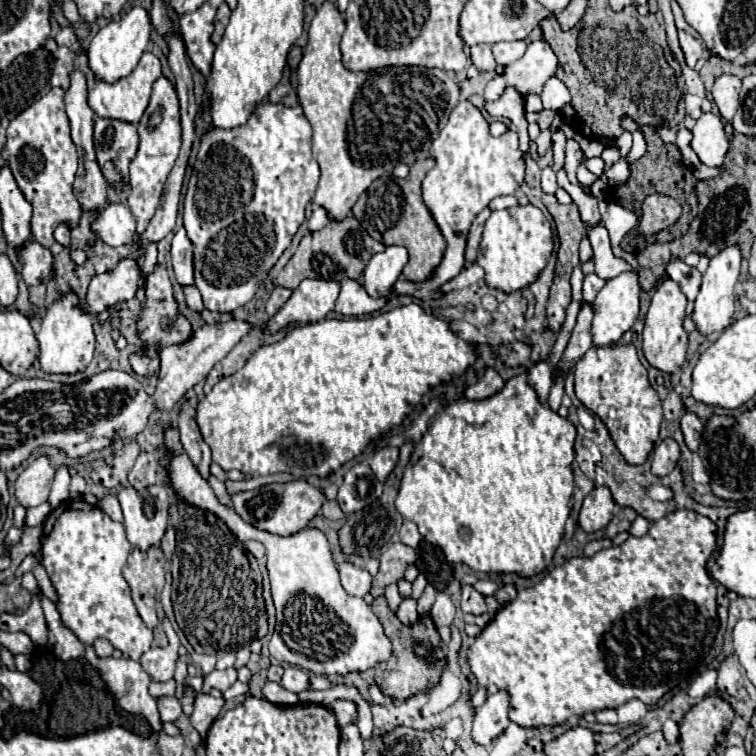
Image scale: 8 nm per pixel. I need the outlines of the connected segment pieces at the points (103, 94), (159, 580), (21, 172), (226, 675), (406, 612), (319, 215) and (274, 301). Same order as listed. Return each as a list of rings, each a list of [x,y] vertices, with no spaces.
[[[146,51],[140,57],[140,63],[136,65],[136,69],[130,75],[114,81],[114,83],[106,83],[106,81],[98,79],[96,85],[94,85],[94,89],[88,91],[88,105],[92,107],[92,111],[98,117],[108,117],[108,119],[120,119],[120,121],[128,121],[128,123],[138,123],[140,117],[142,117],[142,113],[148,107],[152,85],[154,85],[154,81],[160,75],[162,75],[162,65],[160,65],[158,57]]]
[[[150,547],[150,551],[132,549],[122,571],[130,585],[136,611],[150,629],[160,625],[156,615],[156,601],[164,589],[166,563],[168,561],[160,547]]]
[[[50,89],[40,101],[24,109],[6,131],[8,143],[8,165],[14,173],[18,187],[22,189],[24,197],[34,207],[32,215],[32,237],[44,247],[52,247],[56,243],[54,229],[66,223],[74,229],[80,223],[82,207],[72,193],[72,183],[78,167],[78,153],[70,139],[70,125],[64,113],[64,91]]]
[[[214,669],[204,677],[202,693],[210,693],[210,689],[220,689],[226,691],[232,683],[236,681],[236,671],[234,669]]]
[[[402,597],[396,615],[398,615],[398,619],[400,619],[404,625],[412,625],[412,623],[418,619],[416,599],[414,599],[414,597]]]
[[[312,205],[312,217],[308,219],[308,229],[310,231],[318,231],[322,227],[326,227],[326,223],[330,223],[330,217],[328,217],[328,211],[320,205]]]
[[[276,287],[274,291],[272,291],[272,295],[270,295],[270,299],[268,299],[268,303],[266,303],[266,313],[270,315],[270,317],[274,317],[276,315],[276,311],[288,301],[288,297],[292,295],[292,291],[290,289],[286,289],[286,287]]]

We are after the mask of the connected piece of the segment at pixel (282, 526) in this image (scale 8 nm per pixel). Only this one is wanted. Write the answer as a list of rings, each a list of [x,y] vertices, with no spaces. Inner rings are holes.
[[[302,479],[290,483],[272,483],[254,491],[242,491],[232,495],[232,507],[246,523],[270,531],[274,535],[292,535],[304,529],[310,523],[310,519],[320,511],[322,503],[324,503],[322,491],[308,485]]]

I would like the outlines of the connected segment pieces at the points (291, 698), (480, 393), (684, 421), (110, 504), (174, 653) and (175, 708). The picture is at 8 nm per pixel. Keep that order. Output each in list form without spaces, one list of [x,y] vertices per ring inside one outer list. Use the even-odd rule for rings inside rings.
[[[265,682],[263,696],[270,702],[276,703],[277,705],[292,706],[298,703],[298,696],[296,693],[284,689],[276,682]]]
[[[486,367],[486,369],[480,369],[480,373],[476,377],[476,383],[472,387],[466,387],[464,397],[468,397],[468,399],[486,399],[486,397],[494,395],[496,391],[500,391],[502,387],[504,387],[504,381],[502,381],[498,369]]]
[[[684,409],[684,415],[680,419],[680,427],[682,427],[682,433],[684,433],[684,441],[688,445],[690,451],[696,451],[698,449],[698,443],[700,443],[700,437],[702,437],[702,421],[690,413],[688,409]]]
[[[106,493],[104,497],[98,499],[98,507],[108,515],[112,517],[114,521],[122,521],[122,509],[120,509],[120,503],[116,499],[114,493]]]
[[[168,619],[162,621],[162,627],[170,639],[170,645],[164,649],[154,649],[154,651],[146,651],[140,659],[144,671],[154,679],[154,681],[168,681],[174,675],[174,665],[178,659],[178,647],[180,647],[180,639],[174,633],[172,625]]]
[[[164,697],[158,701],[158,709],[160,709],[160,717],[162,721],[176,721],[182,715],[182,707],[180,701],[174,697]]]

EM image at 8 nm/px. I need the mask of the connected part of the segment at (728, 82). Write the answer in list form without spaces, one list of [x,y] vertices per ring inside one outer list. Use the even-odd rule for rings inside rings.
[[[720,75],[716,81],[714,81],[714,87],[712,87],[712,97],[714,97],[714,103],[718,105],[720,109],[720,115],[730,121],[738,109],[738,95],[740,95],[740,79],[736,75]]]

